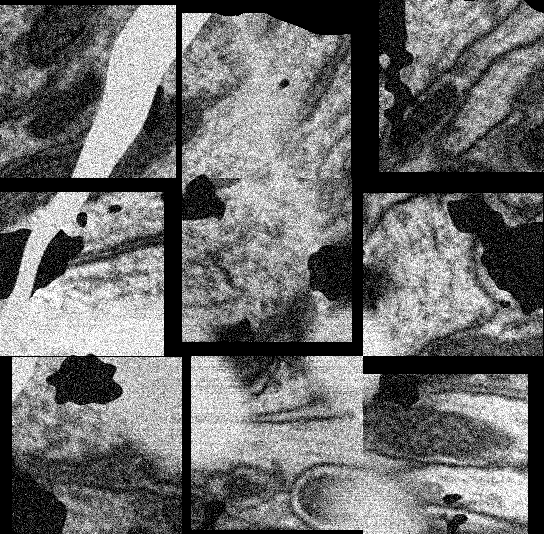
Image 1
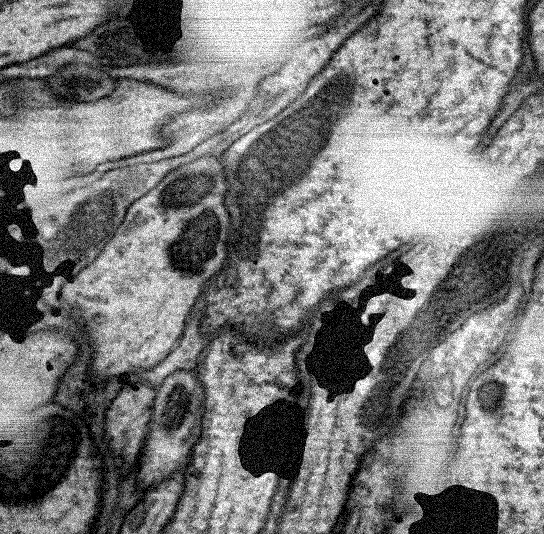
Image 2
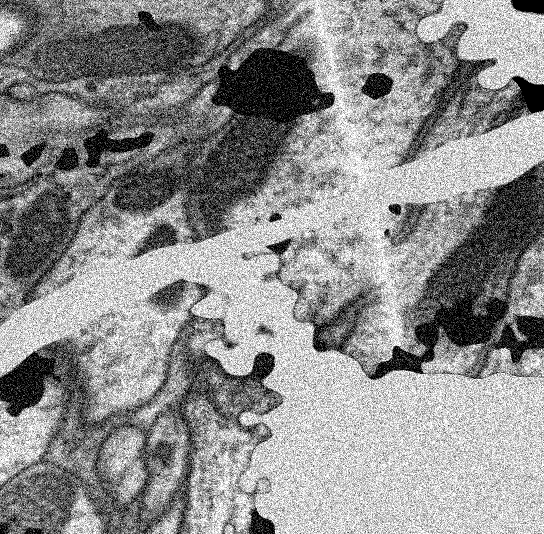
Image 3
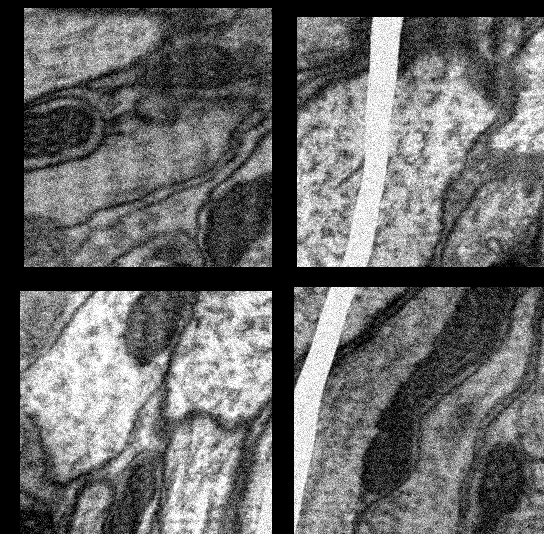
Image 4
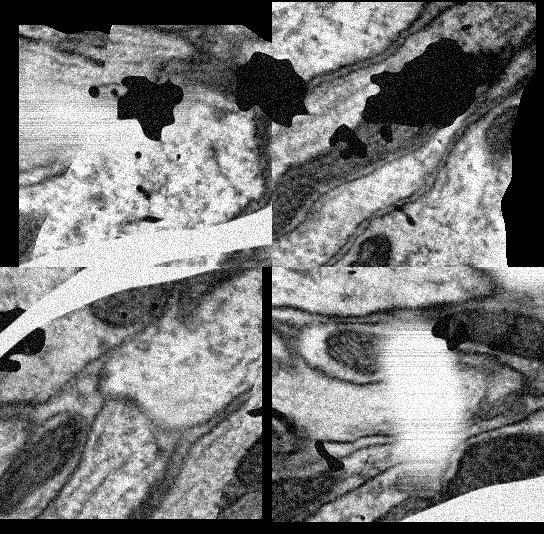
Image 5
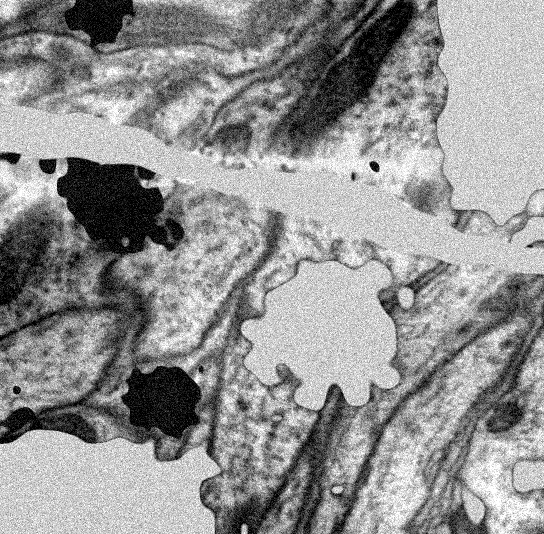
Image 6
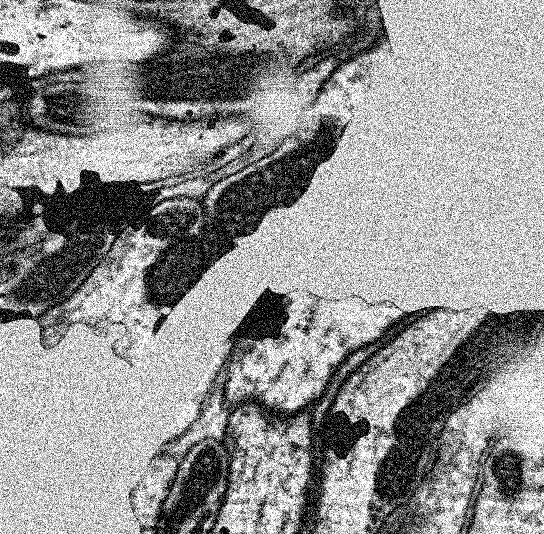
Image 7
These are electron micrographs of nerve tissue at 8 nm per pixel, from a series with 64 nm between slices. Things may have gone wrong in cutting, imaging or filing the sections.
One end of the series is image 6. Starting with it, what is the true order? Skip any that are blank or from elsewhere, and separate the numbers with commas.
6, 3, 2, 7, 5, 4, 1

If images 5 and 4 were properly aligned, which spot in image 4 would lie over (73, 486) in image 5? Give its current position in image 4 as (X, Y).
(169, 503)

